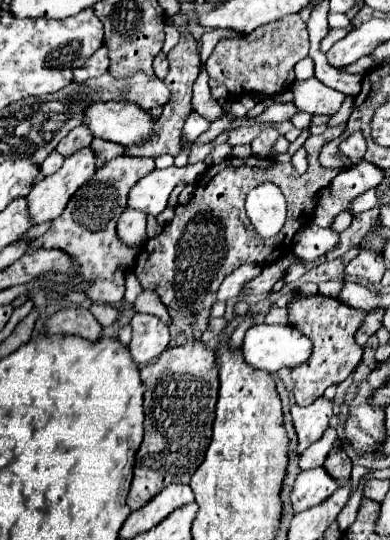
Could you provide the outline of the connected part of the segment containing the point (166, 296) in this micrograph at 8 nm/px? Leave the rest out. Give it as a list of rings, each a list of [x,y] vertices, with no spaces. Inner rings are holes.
[[[346,125],[328,127],[322,135],[310,135],[303,147],[307,152],[308,168],[304,175],[298,175],[292,163],[280,163],[272,159],[238,159],[228,157],[218,165],[210,165],[202,175],[196,187],[194,199],[190,205],[176,207],[174,219],[162,229],[162,233],[154,239],[148,239],[144,247],[138,251],[134,273],[142,287],[152,287],[162,303],[166,305],[172,323],[170,335],[184,335],[186,339],[198,339],[210,321],[210,307],[216,301],[218,287],[234,269],[242,263],[272,263],[278,255],[288,255],[292,251],[294,235],[304,223],[308,223],[314,215],[314,207],[318,203],[318,195],[342,169],[326,169],[320,165],[320,150],[326,143],[338,139],[346,131]],[[270,181],[280,185],[288,201],[288,219],[280,233],[272,239],[262,239],[244,211],[244,199],[250,189],[256,185]]]

